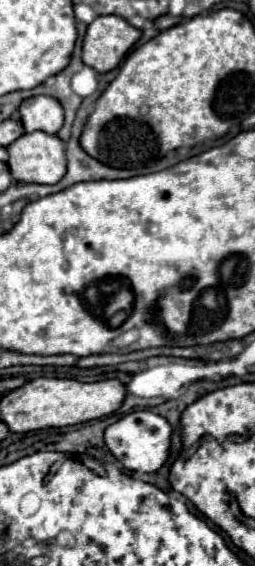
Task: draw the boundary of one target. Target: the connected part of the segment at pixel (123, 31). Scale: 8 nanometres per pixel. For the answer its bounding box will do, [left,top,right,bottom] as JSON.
[82,16,142,72]

